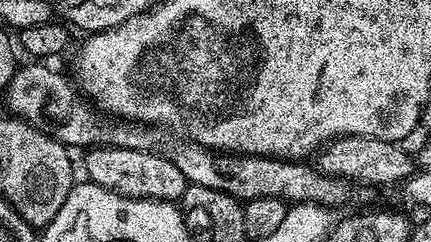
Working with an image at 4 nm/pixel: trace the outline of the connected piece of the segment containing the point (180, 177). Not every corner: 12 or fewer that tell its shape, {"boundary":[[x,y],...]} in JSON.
{"boundary":[[98,146],[85,177],[134,200],[182,198],[182,171],[159,155]]}

